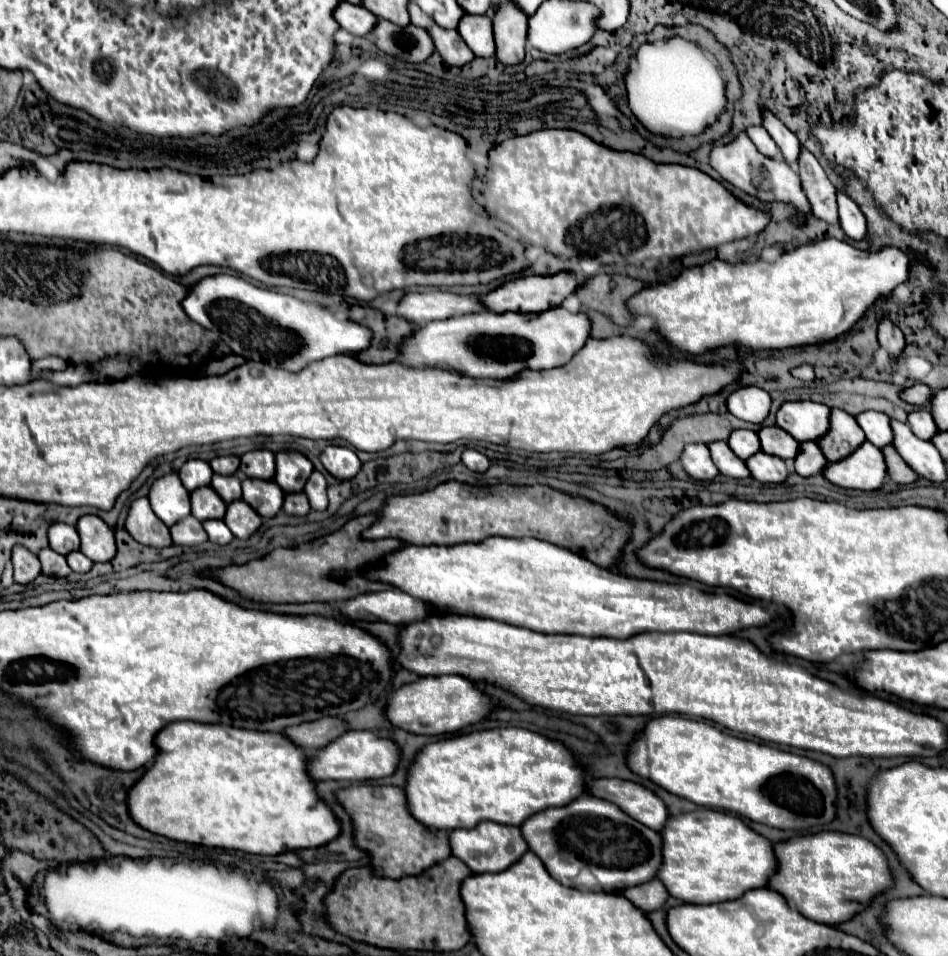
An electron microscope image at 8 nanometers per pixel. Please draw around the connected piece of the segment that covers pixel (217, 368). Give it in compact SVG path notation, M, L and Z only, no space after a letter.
M236 354L220 356L220 358L212 360L212 362L204 368L204 372L200 372L200 374L210 374L210 376L212 376L212 374L224 374L224 372L240 366L242 362L244 362L244 358L240 358L240 356L236 356Z

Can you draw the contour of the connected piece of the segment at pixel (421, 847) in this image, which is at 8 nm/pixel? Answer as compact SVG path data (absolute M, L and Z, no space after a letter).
M350 786L336 792L336 800L348 812L352 826L354 826L354 844L370 856L370 864L374 874L382 874L382 878L404 878L404 876L418 876L422 870L442 862L450 856L448 832L432 830L416 822L406 808L406 796L402 788L396 786Z

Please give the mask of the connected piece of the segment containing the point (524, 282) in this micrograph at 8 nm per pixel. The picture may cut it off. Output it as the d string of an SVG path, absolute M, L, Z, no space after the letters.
M560 272L556 276L526 276L526 278L518 278L512 280L500 288L496 288L494 292L490 292L484 298L484 306L492 312L544 312L550 308L556 308L564 302L564 298L568 298L570 294L574 294L574 290L578 290L578 286L582 286L582 282L572 274L572 272Z

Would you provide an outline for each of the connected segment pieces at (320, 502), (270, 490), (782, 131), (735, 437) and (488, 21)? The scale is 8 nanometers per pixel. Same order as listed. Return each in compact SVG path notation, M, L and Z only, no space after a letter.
M312 472L306 486L304 486L304 492L308 494L310 498L310 506L312 510L326 510L328 506L328 498L326 498L326 480L320 472Z
M246 478L242 482L244 500L262 516L262 518L274 518L284 502L284 492L274 480L254 480Z
M762 110L762 126L774 138L774 142L780 148L780 152L784 154L784 158L790 164L796 164L798 162L798 154L800 154L798 138L774 114L770 114L770 110Z
M734 430L730 434L728 444L734 450L734 454L742 460L746 460L746 458L754 456L756 452L760 452L760 438L752 430Z
M466 14L458 24L458 32L476 56L484 56L484 58L494 56L496 46L494 46L492 18L490 16L486 16L486 14L484 16Z

